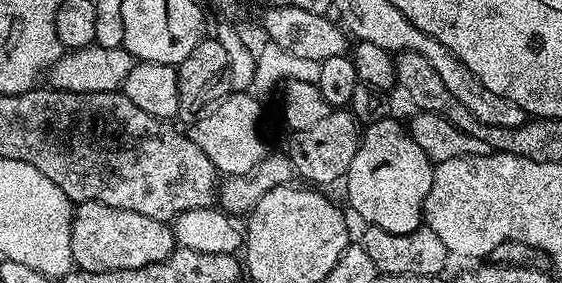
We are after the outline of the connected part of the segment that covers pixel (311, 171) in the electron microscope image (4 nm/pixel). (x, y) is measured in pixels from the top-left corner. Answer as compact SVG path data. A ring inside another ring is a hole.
M330 110L323 118L319 118L319 122L315 122L315 126L294 132L288 137L287 155L293 163L294 173L313 186L333 184L336 180L338 183L349 172L351 161L355 159L355 150L359 150L361 134L362 129L352 112Z

